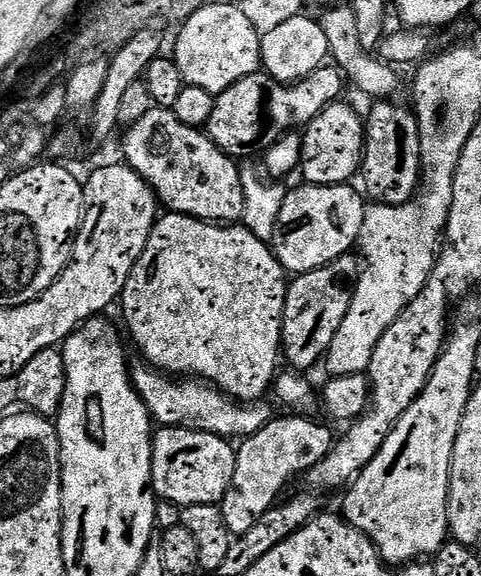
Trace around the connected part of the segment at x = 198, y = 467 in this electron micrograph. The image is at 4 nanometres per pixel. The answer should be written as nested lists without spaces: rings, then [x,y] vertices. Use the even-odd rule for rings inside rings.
[[[160,427],[154,433],[153,447],[151,475],[155,495],[160,501],[180,506],[219,504],[236,483],[237,448],[230,439],[194,432],[191,428]]]

